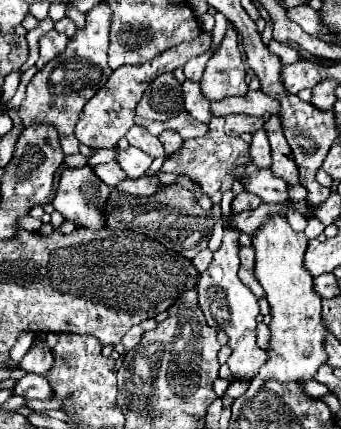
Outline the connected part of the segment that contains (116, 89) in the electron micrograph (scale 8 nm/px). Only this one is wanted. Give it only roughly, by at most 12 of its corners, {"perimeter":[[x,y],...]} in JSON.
{"perimeter":[[213,32],[117,68],[85,104],[75,136],[115,148],[147,84],[211,48]]}

